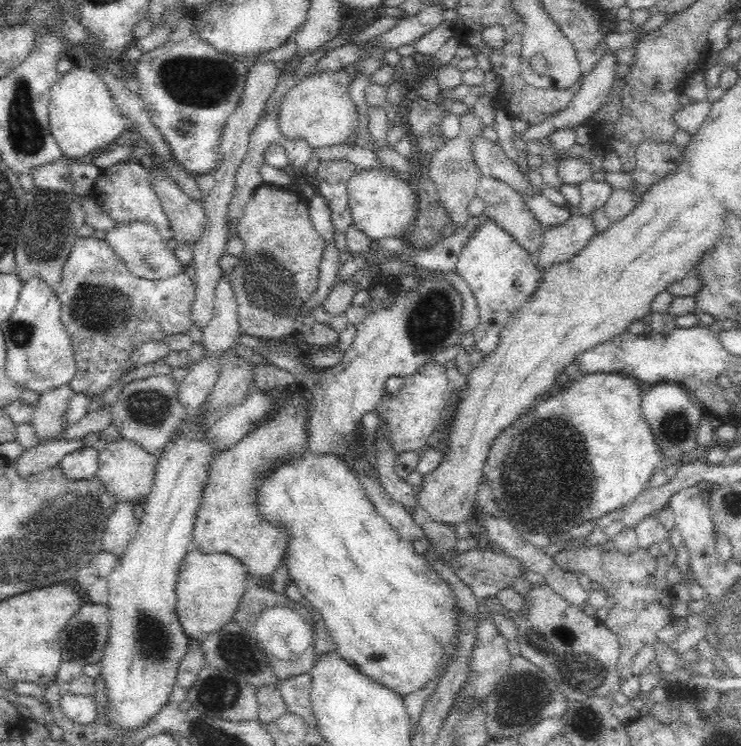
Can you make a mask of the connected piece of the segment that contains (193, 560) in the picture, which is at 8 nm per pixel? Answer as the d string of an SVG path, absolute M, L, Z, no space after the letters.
M194 548L183 560L176 585L176 614L185 634L201 643L234 621L235 612L248 587L244 565L226 553L204 554Z

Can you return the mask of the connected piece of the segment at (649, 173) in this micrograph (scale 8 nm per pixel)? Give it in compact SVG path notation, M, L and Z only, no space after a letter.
M644 141L640 144L636 153L636 166L632 172L635 182L633 194L641 197L658 180L668 176L674 170L680 156L682 150L676 149L672 142Z

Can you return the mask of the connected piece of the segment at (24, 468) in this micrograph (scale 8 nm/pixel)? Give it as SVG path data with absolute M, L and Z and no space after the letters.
M80 439L58 440L48 444L37 445L24 451L14 462L16 473L21 477L28 478L55 467L58 462L80 449Z

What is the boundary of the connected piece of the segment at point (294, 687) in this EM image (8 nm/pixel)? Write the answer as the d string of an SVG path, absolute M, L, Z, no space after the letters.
M310 673L299 674L278 684L288 713L298 715L311 729L317 728L317 720L311 707Z

